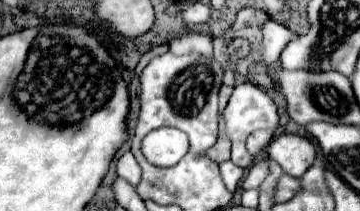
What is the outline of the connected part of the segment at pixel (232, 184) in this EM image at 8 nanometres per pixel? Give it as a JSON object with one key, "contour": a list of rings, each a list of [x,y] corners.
{"contour":[[[223,161],[223,163],[219,165],[219,171],[221,171],[221,179],[223,179],[225,187],[227,187],[229,191],[235,191],[235,189],[237,189],[237,183],[239,183],[239,179],[241,179],[241,175],[243,175],[243,169],[237,167],[237,165],[233,165],[231,161]]]}

